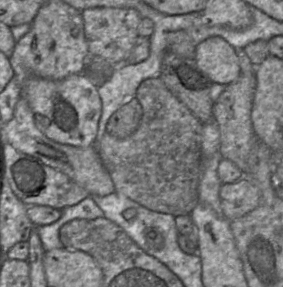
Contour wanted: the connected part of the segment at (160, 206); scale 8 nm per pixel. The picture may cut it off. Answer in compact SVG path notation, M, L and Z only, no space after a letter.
M161 78L144 80L139 85L135 98L143 109L136 131L124 139L115 138L106 132L98 141L97 152L112 178L115 191L152 211L175 217L190 215L193 207L199 202L198 186L202 172L201 145L204 124L167 89Z

